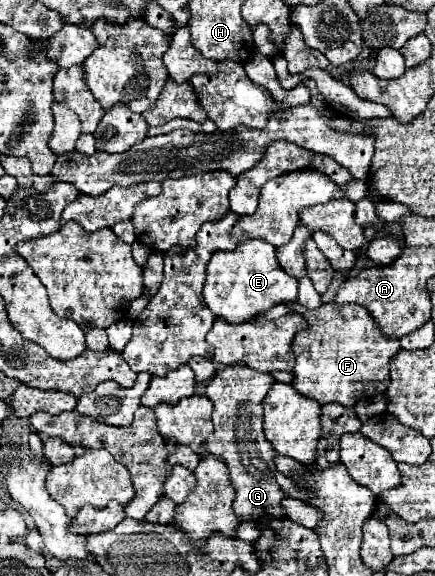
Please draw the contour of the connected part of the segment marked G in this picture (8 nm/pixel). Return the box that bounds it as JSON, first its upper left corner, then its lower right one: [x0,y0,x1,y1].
[206,362,288,526]

